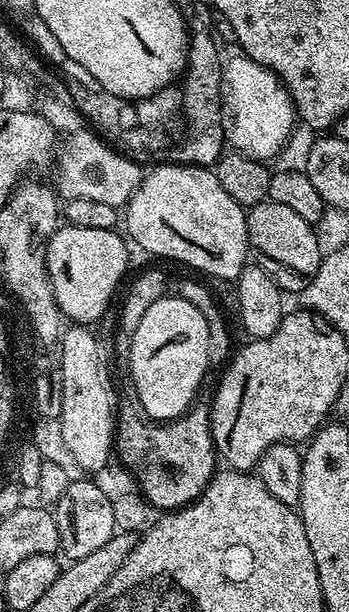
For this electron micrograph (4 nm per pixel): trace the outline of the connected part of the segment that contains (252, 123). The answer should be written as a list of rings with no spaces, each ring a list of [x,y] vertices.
[[[247,56],[241,57],[241,59],[240,66],[230,66],[230,64],[224,66],[224,79],[221,81],[220,121],[224,126],[228,125],[226,142],[228,146],[232,145],[229,147],[237,154],[244,154],[248,158],[272,160],[279,154],[280,147],[284,145],[284,141],[294,129],[292,98],[283,82],[271,70]]]

